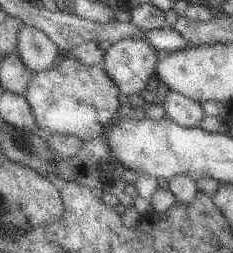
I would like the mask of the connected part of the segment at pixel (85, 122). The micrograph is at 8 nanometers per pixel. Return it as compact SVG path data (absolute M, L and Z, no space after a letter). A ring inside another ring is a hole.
M68 54L66 58L62 58L50 68L35 74L29 82L24 95L31 106L35 121L43 133L47 133L47 135L74 135L83 140L83 142L88 142L88 140L100 137L103 128L118 116L122 106L118 101L120 93L118 86L114 84L102 64L88 66L79 63L74 56Z

